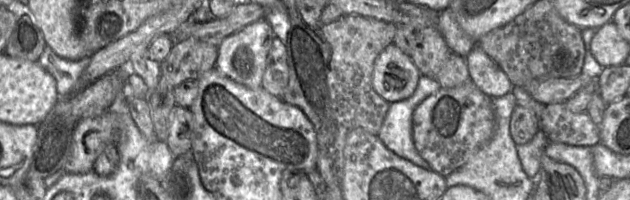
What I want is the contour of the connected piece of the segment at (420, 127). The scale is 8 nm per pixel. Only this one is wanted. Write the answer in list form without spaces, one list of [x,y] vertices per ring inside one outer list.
[[[469,79],[455,88],[440,88],[427,97],[413,112],[412,136],[415,148],[420,156],[429,164],[432,171],[444,177],[461,168],[474,153],[485,146],[495,130],[495,114],[492,99],[484,94]]]

